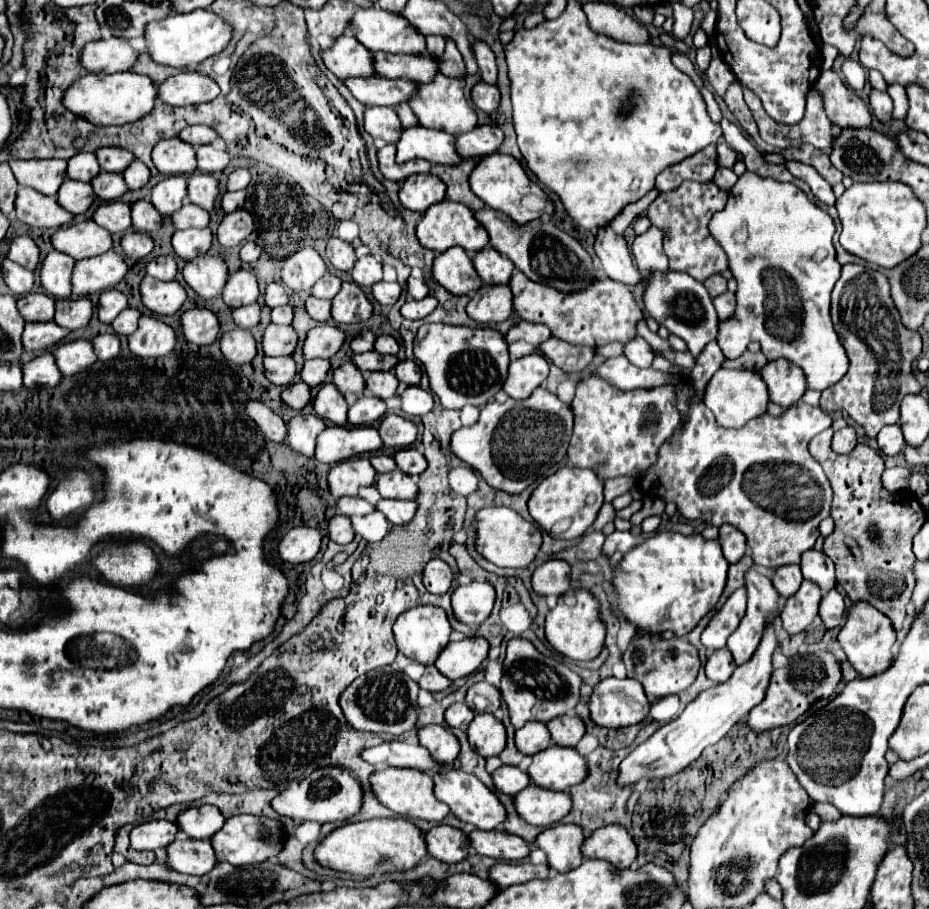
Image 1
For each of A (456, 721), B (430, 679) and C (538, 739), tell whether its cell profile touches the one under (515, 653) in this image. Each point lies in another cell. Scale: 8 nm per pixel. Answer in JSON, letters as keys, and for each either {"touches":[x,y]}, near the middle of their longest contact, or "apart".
{"A":"apart","B":"apart","C":{"touches":[530,722]}}

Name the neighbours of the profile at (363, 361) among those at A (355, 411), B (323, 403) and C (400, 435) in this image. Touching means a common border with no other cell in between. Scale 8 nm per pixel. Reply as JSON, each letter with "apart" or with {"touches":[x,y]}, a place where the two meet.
{"A":"apart","B":"apart","C":"apart"}

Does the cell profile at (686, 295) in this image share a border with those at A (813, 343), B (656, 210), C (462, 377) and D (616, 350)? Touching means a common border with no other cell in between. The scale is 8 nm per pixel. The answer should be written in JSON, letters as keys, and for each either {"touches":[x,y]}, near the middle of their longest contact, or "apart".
{"A":{"touches":[718,330]},"B":{"touches":[686,273]},"C":"apart","D":"apart"}

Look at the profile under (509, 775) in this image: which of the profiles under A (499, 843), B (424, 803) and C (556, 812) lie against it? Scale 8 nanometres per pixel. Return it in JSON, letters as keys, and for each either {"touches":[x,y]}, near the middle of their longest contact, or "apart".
{"A":"apart","B":"apart","C":{"touches":[522,789]}}

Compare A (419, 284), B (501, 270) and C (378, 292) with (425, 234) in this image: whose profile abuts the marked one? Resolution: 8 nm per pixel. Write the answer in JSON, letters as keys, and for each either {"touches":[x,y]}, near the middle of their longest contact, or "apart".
{"A":"apart","B":{"touches":[480,249]},"C":"apart"}

